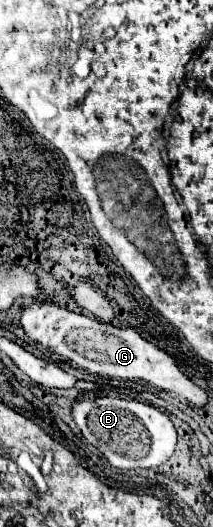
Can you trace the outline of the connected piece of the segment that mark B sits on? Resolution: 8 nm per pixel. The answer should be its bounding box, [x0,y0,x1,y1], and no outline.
[72,396,176,468]

